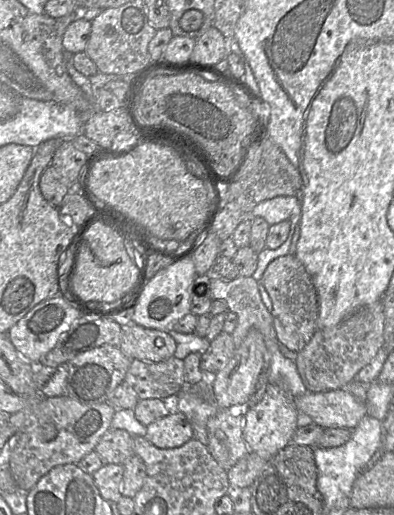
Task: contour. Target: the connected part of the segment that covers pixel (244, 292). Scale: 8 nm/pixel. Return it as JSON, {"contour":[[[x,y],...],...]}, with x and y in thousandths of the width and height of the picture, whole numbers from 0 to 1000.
{"contour":[[[604,536],[584,546],[536,542],[541,581],[569,583],[581,604],[602,614],[602,633],[586,649],[596,678],[635,639],[652,639],[670,660],[703,660],[693,614],[662,581],[655,551],[642,538]]]}

